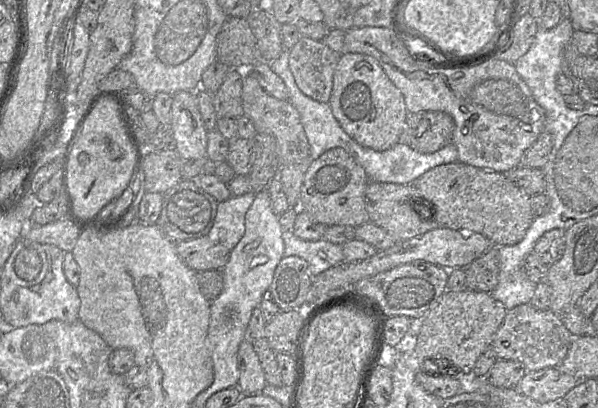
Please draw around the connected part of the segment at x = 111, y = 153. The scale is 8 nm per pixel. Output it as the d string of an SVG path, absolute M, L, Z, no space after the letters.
M110 99L101 100L84 122L70 152L67 166L67 189L72 213L81 222L96 218L105 206L126 189L134 152L118 118L116 105Z

